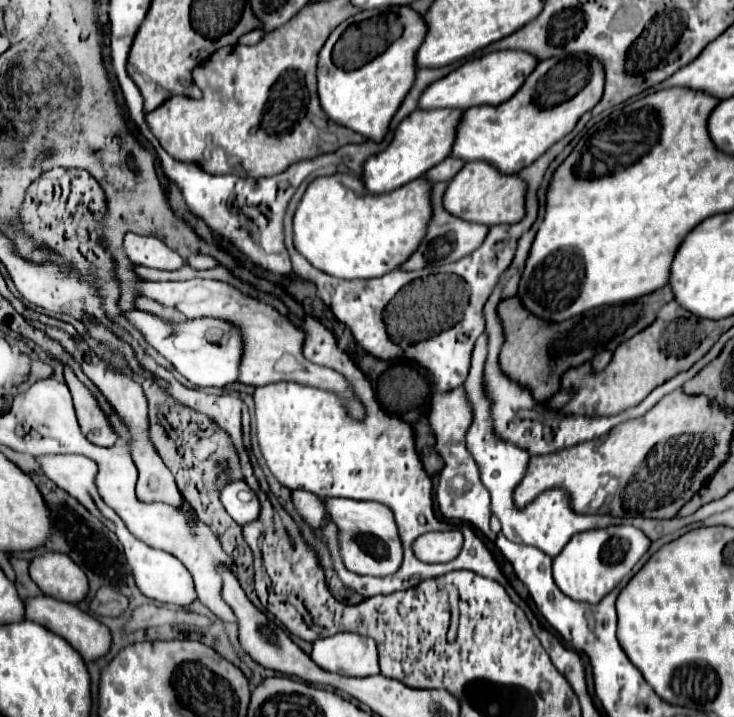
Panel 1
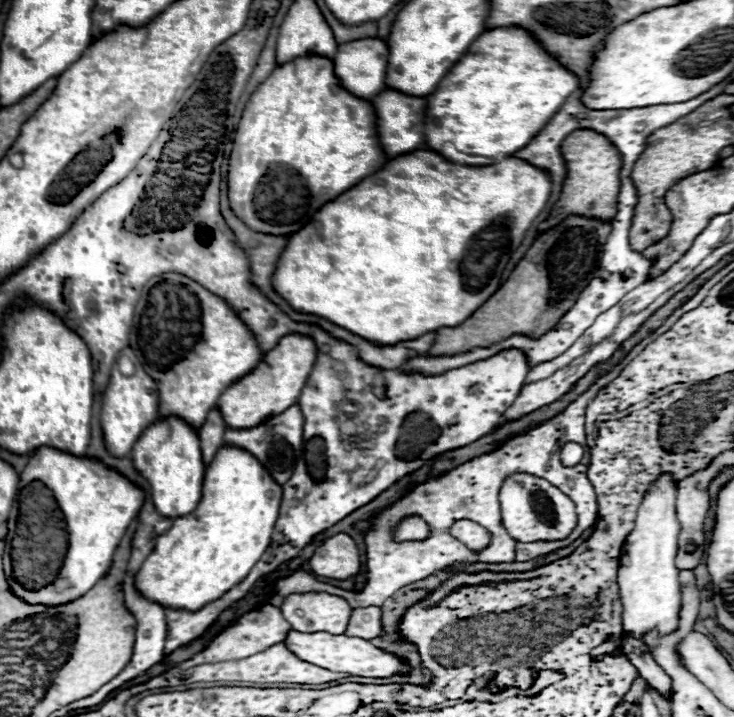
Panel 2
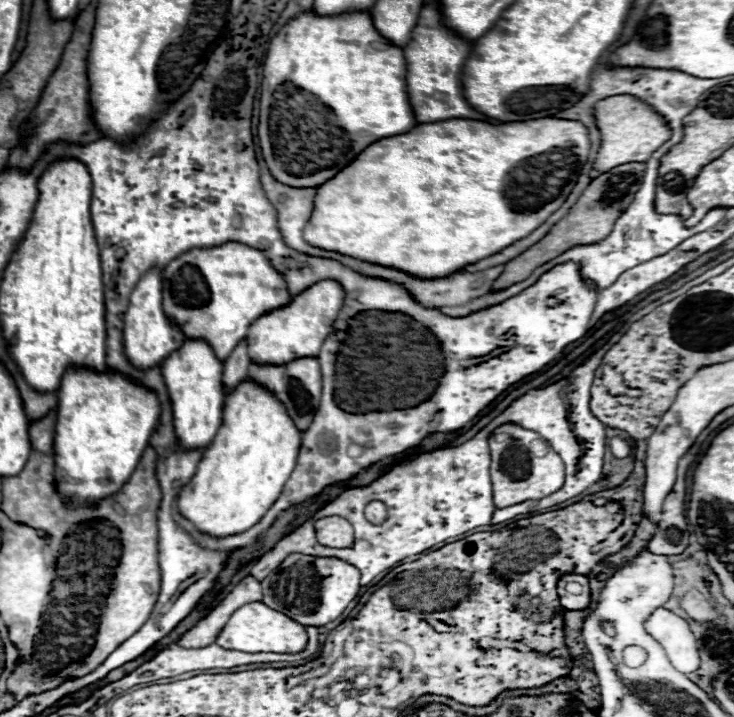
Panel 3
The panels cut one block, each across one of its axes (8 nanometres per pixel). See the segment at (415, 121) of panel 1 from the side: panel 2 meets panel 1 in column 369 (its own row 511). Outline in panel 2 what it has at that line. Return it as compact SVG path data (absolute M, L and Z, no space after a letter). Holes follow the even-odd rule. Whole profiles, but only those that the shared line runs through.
M156 420L144 436L132 448L132 460L136 470L150 482L152 500L162 516L190 514L202 496L202 482L206 464L202 462L202 448L198 432L192 432L184 420Z

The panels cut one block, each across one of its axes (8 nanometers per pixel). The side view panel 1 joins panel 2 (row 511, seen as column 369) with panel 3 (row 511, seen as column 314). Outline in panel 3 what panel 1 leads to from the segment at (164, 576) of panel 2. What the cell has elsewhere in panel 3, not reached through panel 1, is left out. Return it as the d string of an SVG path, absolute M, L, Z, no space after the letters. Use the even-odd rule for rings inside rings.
M250 380L242 382L236 388L236 392L230 392L226 396L224 424L220 426L220 432L216 434L212 446L208 446L206 452L202 454L202 460L192 480L180 490L178 496L180 514L186 520L190 520L196 526L196 530L214 538L246 532L256 522L260 522L260 518L268 512L268 508L278 500L288 476L292 474L292 468L296 466L300 436L302 432L298 432L292 420L288 420L286 408L268 390L256 386Z

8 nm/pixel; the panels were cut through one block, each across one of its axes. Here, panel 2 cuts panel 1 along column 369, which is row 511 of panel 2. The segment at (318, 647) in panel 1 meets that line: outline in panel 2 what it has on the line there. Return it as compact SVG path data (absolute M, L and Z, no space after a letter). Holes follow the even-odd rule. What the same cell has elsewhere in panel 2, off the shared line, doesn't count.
M672 474L658 476L646 490L644 500L638 508L634 530L628 534L626 544L622 546L618 566L618 586L624 606L622 628L626 632L634 632L640 638L652 626L658 626L662 634L676 630L682 594L678 584L680 570L674 564L680 532L674 502L676 502L676 484Z

